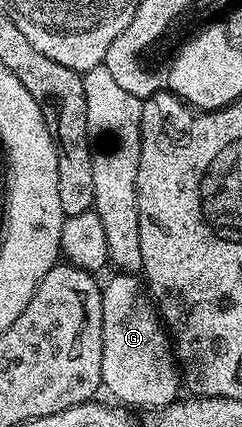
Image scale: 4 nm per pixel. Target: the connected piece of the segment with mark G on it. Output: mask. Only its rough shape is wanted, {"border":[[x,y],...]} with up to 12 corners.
{"border":[[144,283],[102,289],[104,389],[174,403],[181,374]]}

